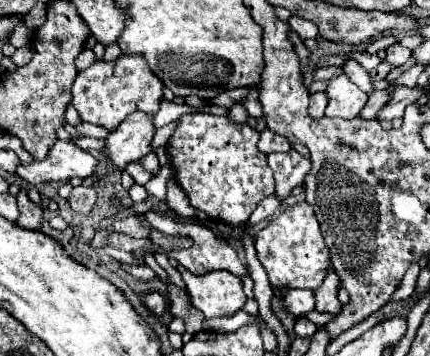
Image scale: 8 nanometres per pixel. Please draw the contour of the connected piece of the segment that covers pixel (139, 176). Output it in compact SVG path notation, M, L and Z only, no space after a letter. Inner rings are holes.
M137 161L135 163L129 163L129 167L125 169L133 179L135 179L135 183L139 183L139 185L145 185L153 175L149 173L149 171L145 171Z

